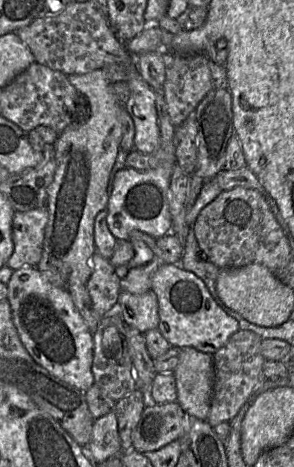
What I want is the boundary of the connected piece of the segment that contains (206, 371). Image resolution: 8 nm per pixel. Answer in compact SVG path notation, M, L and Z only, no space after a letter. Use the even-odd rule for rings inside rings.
M181 347L174 370L177 402L190 416L207 420L214 384L213 354L193 347Z

